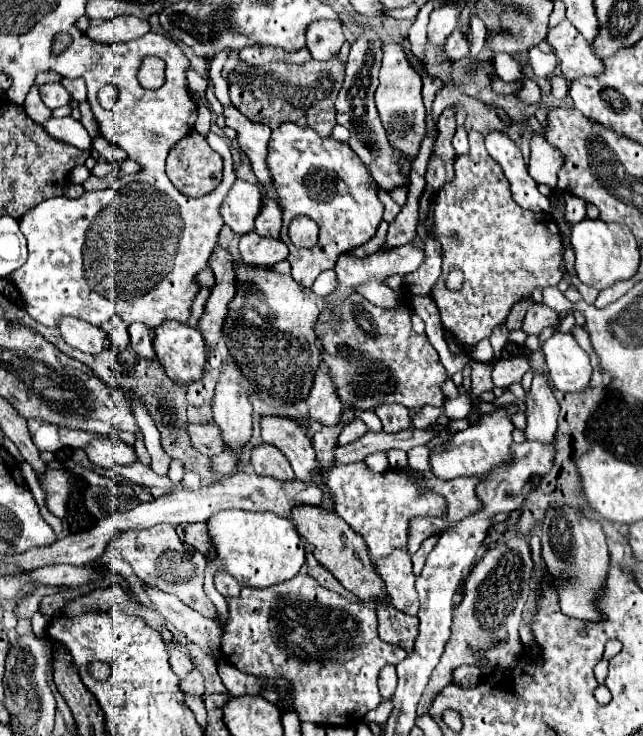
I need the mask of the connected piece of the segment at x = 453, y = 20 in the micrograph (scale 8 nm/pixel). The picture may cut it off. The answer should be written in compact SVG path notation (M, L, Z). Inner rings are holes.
M456 5L438 7L430 13L430 23L428 23L428 43L430 45L444 49L448 35L458 25L458 13L460 13L460 7Z

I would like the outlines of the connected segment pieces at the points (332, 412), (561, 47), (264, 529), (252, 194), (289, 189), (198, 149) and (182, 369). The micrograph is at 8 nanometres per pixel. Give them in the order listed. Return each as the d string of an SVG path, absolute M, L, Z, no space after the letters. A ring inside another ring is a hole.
M322 363L320 371L316 373L314 387L306 399L308 403L308 417L324 427L332 427L340 421L342 403L336 397L336 389L332 385L332 379L328 377L328 369Z
M568 19L550 29L546 41L554 47L560 59L560 71L568 81L574 81L582 75L600 75L604 69L602 61L592 53L590 43Z
M220 511L208 519L208 533L216 547L218 557L207 565L204 572L204 590L213 601L218 622L222 626L228 619L228 604L225 597L214 586L216 569L226 569L242 587L270 587L292 579L300 573L302 565L306 563L304 557L304 543L302 537L296 533L294 523L290 519L278 517L276 513L260 513L260 511Z
M236 179L228 191L224 203L220 205L220 215L224 223L236 233L244 235L254 231L254 219L260 211L260 191L254 183Z
M282 123L272 131L268 141L266 167L270 169L270 181L284 213L280 239L290 249L288 261L296 283L312 287L322 271L334 269L340 253L352 251L374 237L382 221L384 205L378 199L378 187L368 175L368 169L360 163L360 157L348 147L348 143L320 137L310 127ZM296 215L306 215L320 227L320 239L312 249L294 247L288 237L288 225Z
M190 131L170 151L170 155L166 159L166 173L180 193L190 195L190 197L200 197L200 195L210 193L220 183L220 179L222 179L222 157L210 149L204 135L200 135L198 131Z
M168 321L154 327L154 351L166 375L176 383L200 379L206 363L206 345L198 329Z

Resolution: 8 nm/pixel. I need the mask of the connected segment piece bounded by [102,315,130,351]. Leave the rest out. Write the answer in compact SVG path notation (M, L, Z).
M114 315L112 319L108 319L102 325L102 329L106 331L108 339L112 339L112 343L120 351L124 351L124 347L128 347L128 343L130 343L130 339L128 339L128 325L124 323L124 319L120 319L120 315Z

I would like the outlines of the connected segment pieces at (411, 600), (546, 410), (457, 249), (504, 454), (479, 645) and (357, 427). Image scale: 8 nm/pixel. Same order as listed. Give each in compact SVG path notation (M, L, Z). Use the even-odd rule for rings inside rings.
M394 551L386 559L374 559L374 567L384 581L388 601L396 609L408 615L416 615L420 609L420 603L418 603L418 593L414 587L416 577L412 573L410 553Z
M536 375L532 381L530 391L526 391L526 441L540 441L540 443L552 443L556 433L556 419L558 419L558 401L548 385L548 381L542 375Z
M470 131L470 151L456 157L454 169L456 177L452 183L436 193L434 207L434 231L442 243L442 275L432 289L432 297L440 309L444 329L460 343L464 349L472 349L478 341L490 337L492 327L504 323L514 303L528 299L536 287L554 287L562 279L560 255L562 239L556 219L550 213L534 213L522 209L510 193L508 179L504 179L502 167L488 155L484 147L484 135ZM452 269L464 273L464 287L458 291L446 289L446 279Z
M496 407L492 413L484 413L472 423L468 429L454 433L444 447L436 447L430 451L430 469L440 479L454 479L462 475L484 475L492 467L500 465L502 461L512 457L510 443L512 443L514 425L508 417L506 407Z
M506 531L500 545L490 549L476 565L472 567L466 583L462 585L462 603L454 609L452 615L452 633L448 643L444 645L444 655L440 663L430 675L430 681L424 689L424 695L418 703L418 715L428 713L432 699L450 685L452 671L464 663L480 665L486 661L488 669L494 667L510 667L524 653L524 645L518 635L518 627L522 623L524 605L530 597L530 581L532 581L532 559L530 547L524 537L514 531Z
M354 419L354 421L350 421L350 423L344 425L344 429L342 429L338 441L356 441L356 439L362 437L366 431L368 431L368 427L364 425L364 421Z

